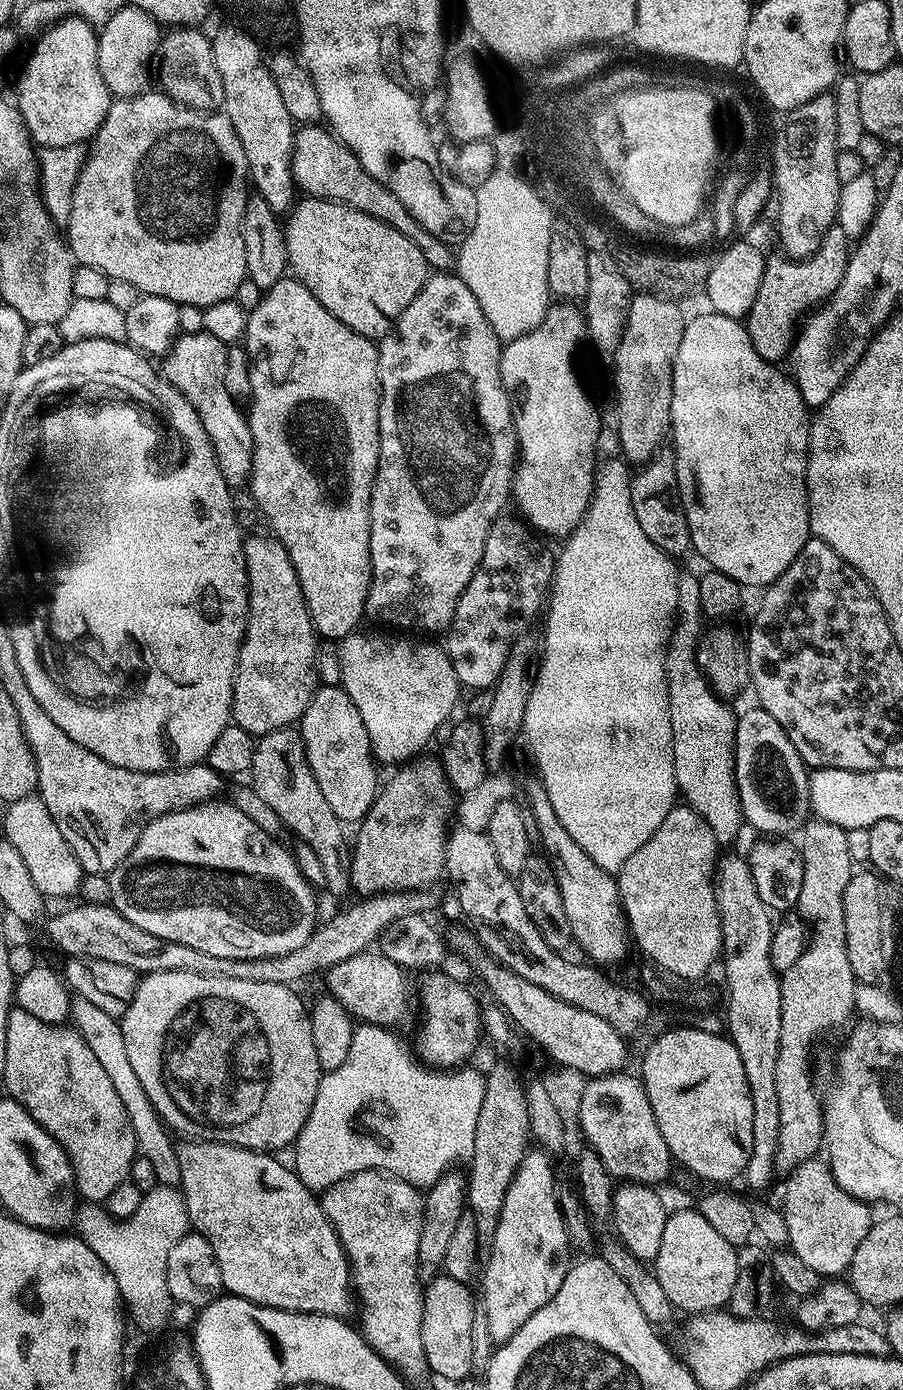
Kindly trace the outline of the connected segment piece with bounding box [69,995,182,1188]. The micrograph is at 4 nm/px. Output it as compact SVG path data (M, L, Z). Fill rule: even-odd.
M75 995L71 999L69 1019L73 1028L86 1042L94 1053L94 1058L102 1065L102 1070L110 1077L118 1098L126 1107L127 1116L130 1118L131 1129L134 1130L136 1147L139 1155L149 1159L153 1163L154 1174L158 1177L158 1186L164 1188L180 1188L182 1172L178 1163L178 1150L173 1137L169 1134L164 1122L157 1115L149 1096L138 1082L138 1074L130 1066L127 1057L123 1025L112 1015L99 1010L94 1002L89 1002L81 996Z

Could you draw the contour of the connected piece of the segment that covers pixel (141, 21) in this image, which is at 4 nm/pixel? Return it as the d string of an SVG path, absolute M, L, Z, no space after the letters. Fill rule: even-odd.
M125 6L99 29L98 70L113 97L139 96L149 87L148 67L153 67L161 46L162 28L141 8Z

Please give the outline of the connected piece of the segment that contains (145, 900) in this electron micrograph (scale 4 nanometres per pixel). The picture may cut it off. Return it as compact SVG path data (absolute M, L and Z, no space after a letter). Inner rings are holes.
M213 798L207 802L195 804L193 808L183 808L177 812L167 812L152 820L142 830L138 842L134 842L134 850L122 858L122 862L107 877L109 882L110 904L121 912L139 929L154 934L155 937L164 938L170 942L181 943L190 946L191 949L200 950L205 954L212 954L219 958L230 959L262 959L267 956L286 955L292 950L302 946L318 925L316 918L316 896L313 885L300 873L296 865L296 857L291 851L288 852L269 833L263 832L242 810L238 810L235 804L225 802L220 798Z

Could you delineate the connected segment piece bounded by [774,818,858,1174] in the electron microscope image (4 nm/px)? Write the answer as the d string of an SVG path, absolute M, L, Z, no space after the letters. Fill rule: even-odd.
M812 818L805 823L802 835L802 894L798 894L796 908L799 919L810 929L810 935L798 962L780 976L782 1026L778 1034L778 1066L774 1066L778 1089L776 1168L784 1174L821 1155L824 1112L821 1097L818 1092L816 1096L812 1089L808 1054L820 1032L853 1014L858 983L856 975L850 970L850 958L846 958L846 924L842 910L842 898L854 871L849 833L834 822Z

